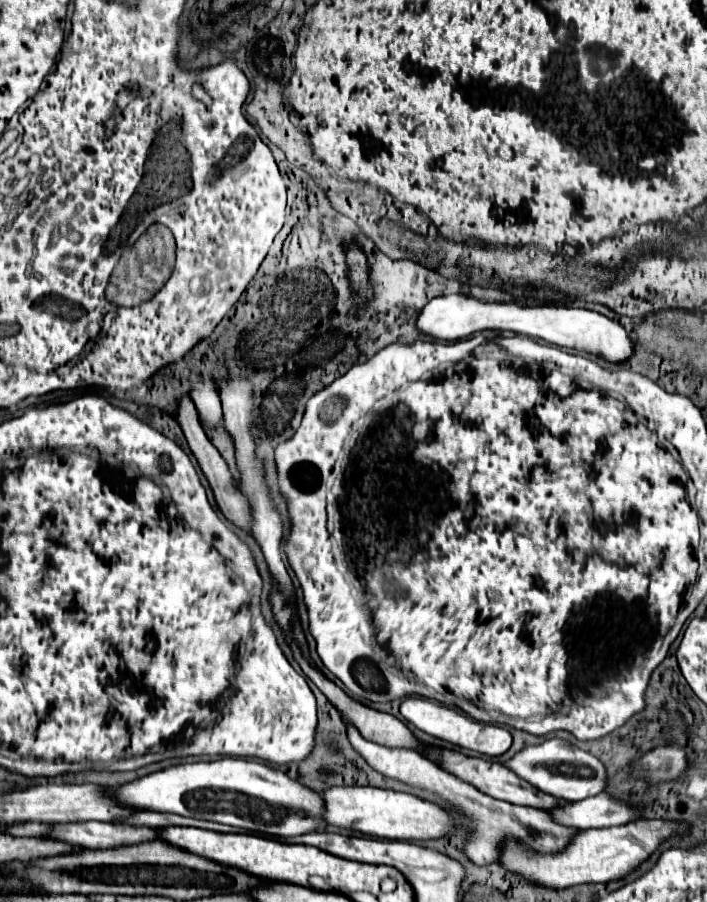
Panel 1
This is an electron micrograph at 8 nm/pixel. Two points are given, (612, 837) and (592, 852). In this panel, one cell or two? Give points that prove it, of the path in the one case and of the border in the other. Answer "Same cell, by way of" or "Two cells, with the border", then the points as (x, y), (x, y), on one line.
Same cell, by way of (592, 851)

